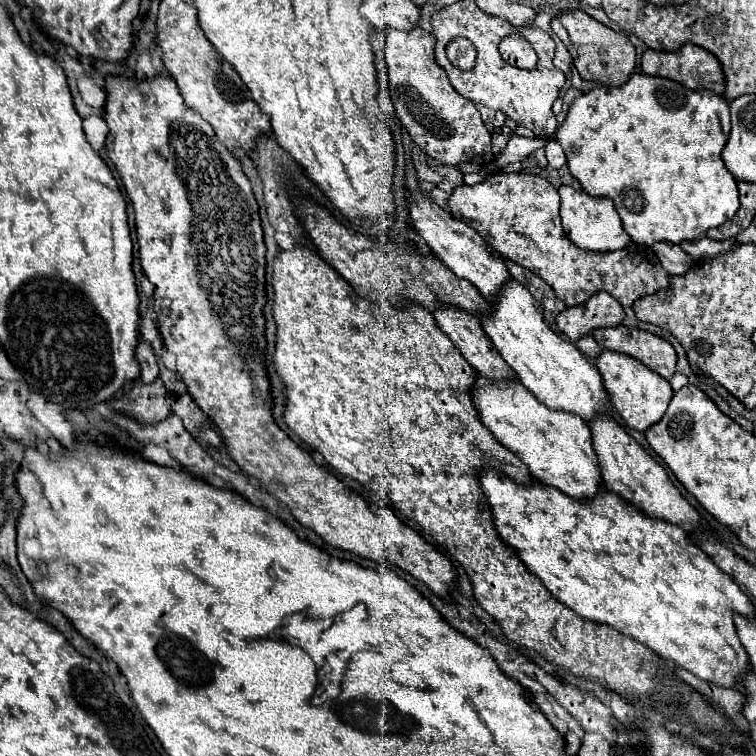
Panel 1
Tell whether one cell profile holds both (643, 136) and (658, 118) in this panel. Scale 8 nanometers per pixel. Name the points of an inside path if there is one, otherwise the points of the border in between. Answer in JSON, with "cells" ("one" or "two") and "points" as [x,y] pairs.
{"cells":"one","points":[[652,134]]}

